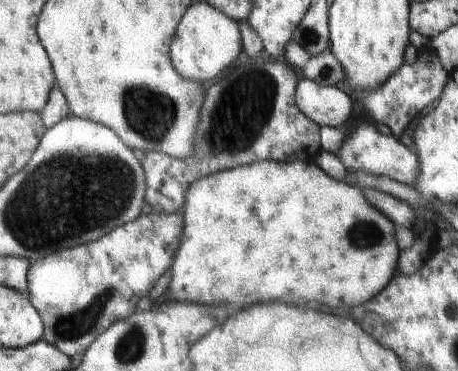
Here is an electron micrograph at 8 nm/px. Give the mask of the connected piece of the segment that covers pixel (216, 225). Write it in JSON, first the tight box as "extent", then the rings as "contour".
{"extent":[165,161,397,312],"contour":[[[258,161],[246,166],[239,166],[233,169],[225,169],[215,175],[193,182],[186,193],[184,203],[184,236],[180,239],[179,247],[174,255],[174,262],[171,266],[172,276],[168,299],[165,301],[205,304],[208,306],[222,306],[235,312],[242,310],[257,301],[289,301],[295,303],[295,299],[303,299],[307,303],[331,303],[331,305],[343,305],[345,307],[357,307],[363,304],[365,299],[371,300],[387,287],[392,280],[395,265],[397,265],[397,245],[391,237],[393,225],[381,217],[381,213],[371,207],[363,193],[355,189],[343,180],[335,180],[323,172],[314,162],[276,162]]]}

